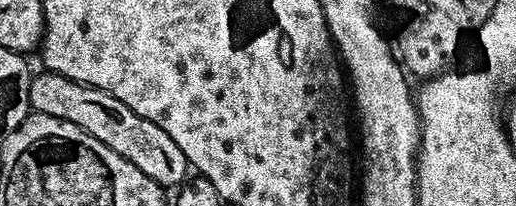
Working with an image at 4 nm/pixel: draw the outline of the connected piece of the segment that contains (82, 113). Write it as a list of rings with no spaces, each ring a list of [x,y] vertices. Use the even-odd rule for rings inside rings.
[[[44,69],[41,72],[41,75],[33,74],[30,81],[30,108],[35,114],[58,117],[62,121],[70,121],[70,125],[78,125],[78,129],[90,133],[90,137],[102,141],[106,149],[114,149],[118,157],[126,157],[130,165],[138,165],[146,177],[165,189],[179,188],[189,178],[190,164],[182,149],[178,149],[173,139],[162,133],[154,121],[138,117],[134,109],[122,105],[122,101],[109,91],[89,87],[86,83],[75,83],[57,71]]]

